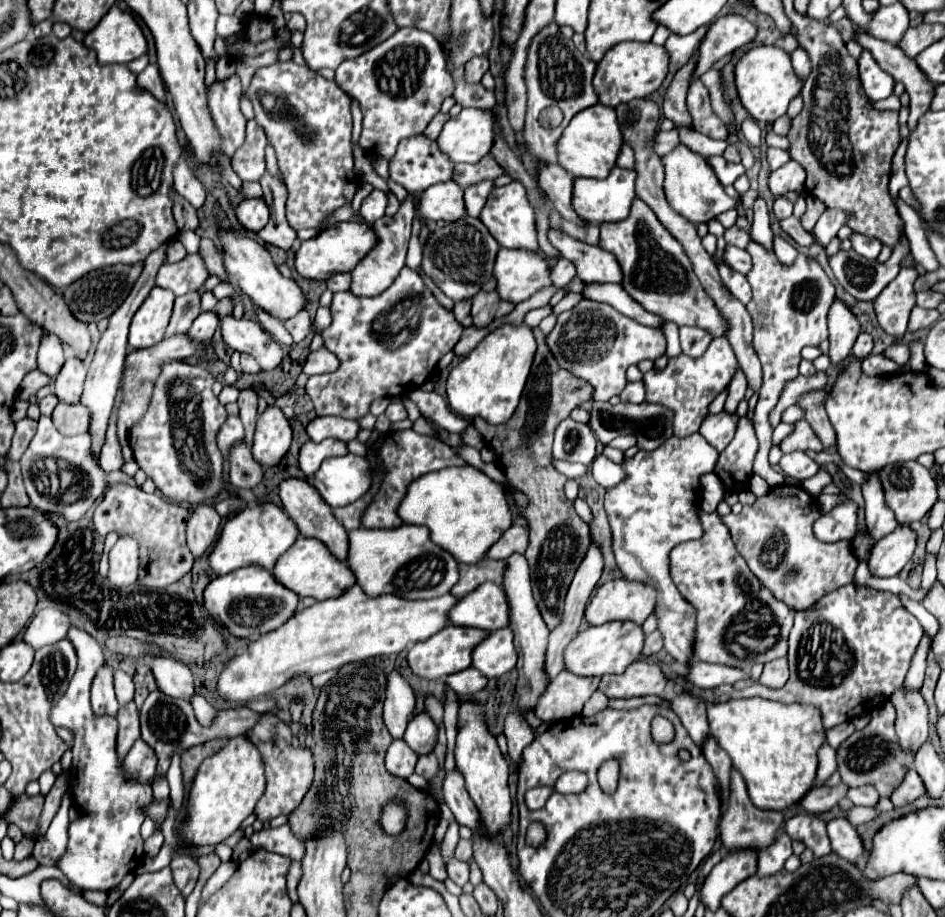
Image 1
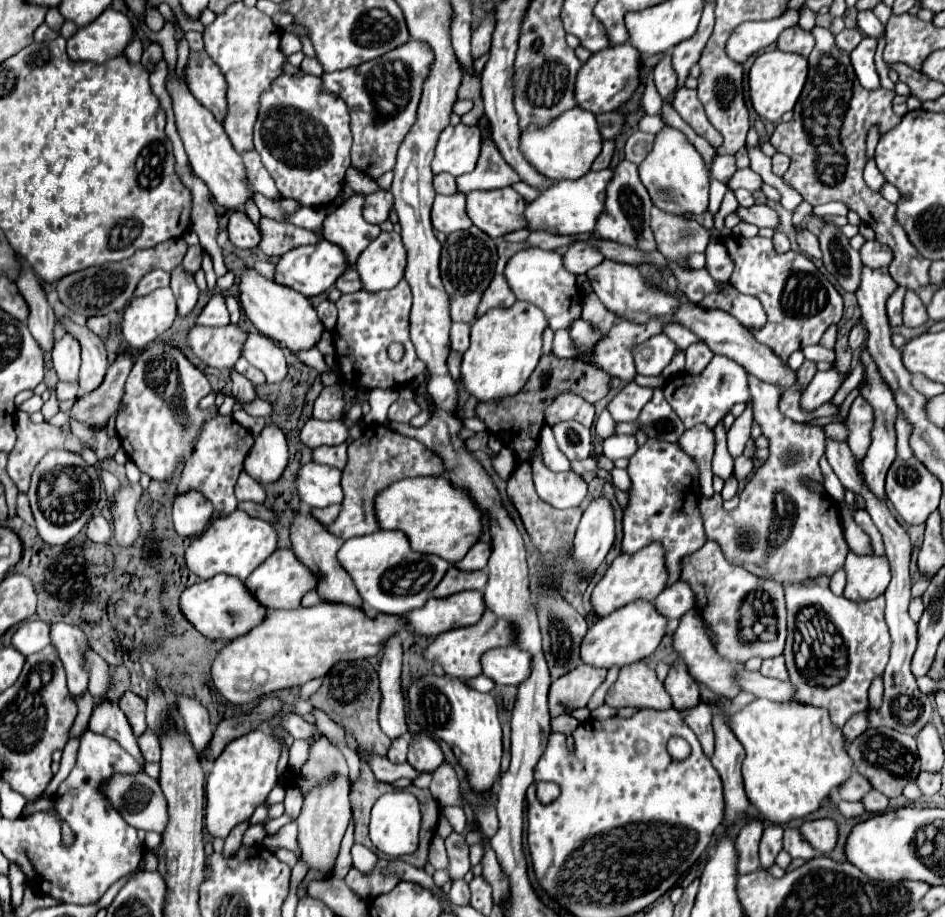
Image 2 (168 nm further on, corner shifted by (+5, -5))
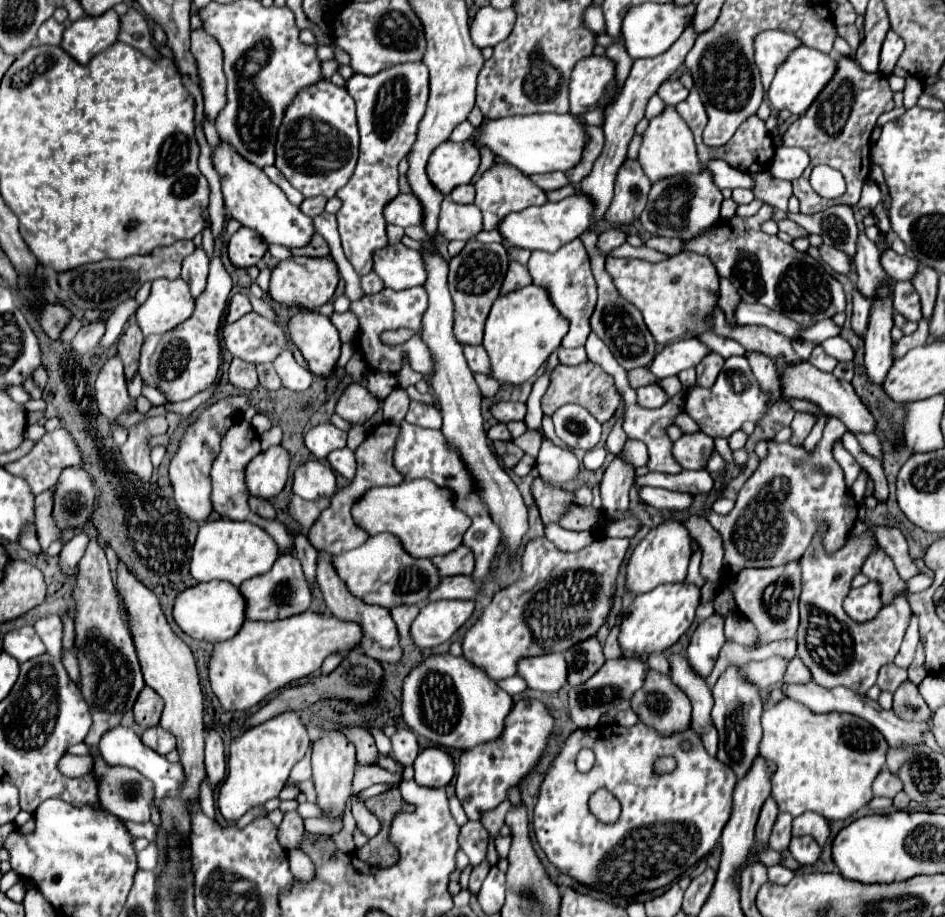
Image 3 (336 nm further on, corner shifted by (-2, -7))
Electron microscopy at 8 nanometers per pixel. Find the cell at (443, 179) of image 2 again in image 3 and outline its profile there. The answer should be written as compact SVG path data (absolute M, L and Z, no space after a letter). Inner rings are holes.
M460 184L450 192L450 200L458 204L470 204L474 200L474 186L472 184Z

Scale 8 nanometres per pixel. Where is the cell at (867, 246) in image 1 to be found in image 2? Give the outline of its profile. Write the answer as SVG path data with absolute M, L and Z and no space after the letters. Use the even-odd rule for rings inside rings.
M877 240L865 242L865 246L861 248L861 262L869 268L887 268L891 260L893 260L893 252L889 250L889 246Z

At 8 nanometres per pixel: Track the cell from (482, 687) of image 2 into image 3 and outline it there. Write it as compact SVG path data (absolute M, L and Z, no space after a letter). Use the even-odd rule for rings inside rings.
M512 676L512 678L506 678L506 680L502 680L502 682L498 682L500 684L500 688L504 690L504 692L508 692L508 694L522 694L524 690L526 690L526 684L524 684L524 680L520 680L518 676Z

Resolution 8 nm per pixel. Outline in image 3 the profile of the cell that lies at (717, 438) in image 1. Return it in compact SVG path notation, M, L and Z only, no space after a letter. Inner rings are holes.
M704 432L682 434L674 442L672 454L684 470L702 470L714 454L714 438Z

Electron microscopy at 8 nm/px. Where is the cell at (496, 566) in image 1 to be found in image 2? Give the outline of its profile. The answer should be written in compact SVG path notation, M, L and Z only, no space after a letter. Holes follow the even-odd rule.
M451 566L445 574L445 578L437 584L437 590L433 590L433 596L443 598L451 596L463 590L483 590L487 584L487 574L485 570L475 570L475 572L463 572L455 566Z

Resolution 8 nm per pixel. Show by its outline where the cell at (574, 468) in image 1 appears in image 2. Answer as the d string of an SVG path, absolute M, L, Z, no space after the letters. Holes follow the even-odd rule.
M545 424L541 428L541 436L539 436L539 446L543 450L543 460L551 470L571 470L569 460L565 458L565 454L561 454L551 428Z

